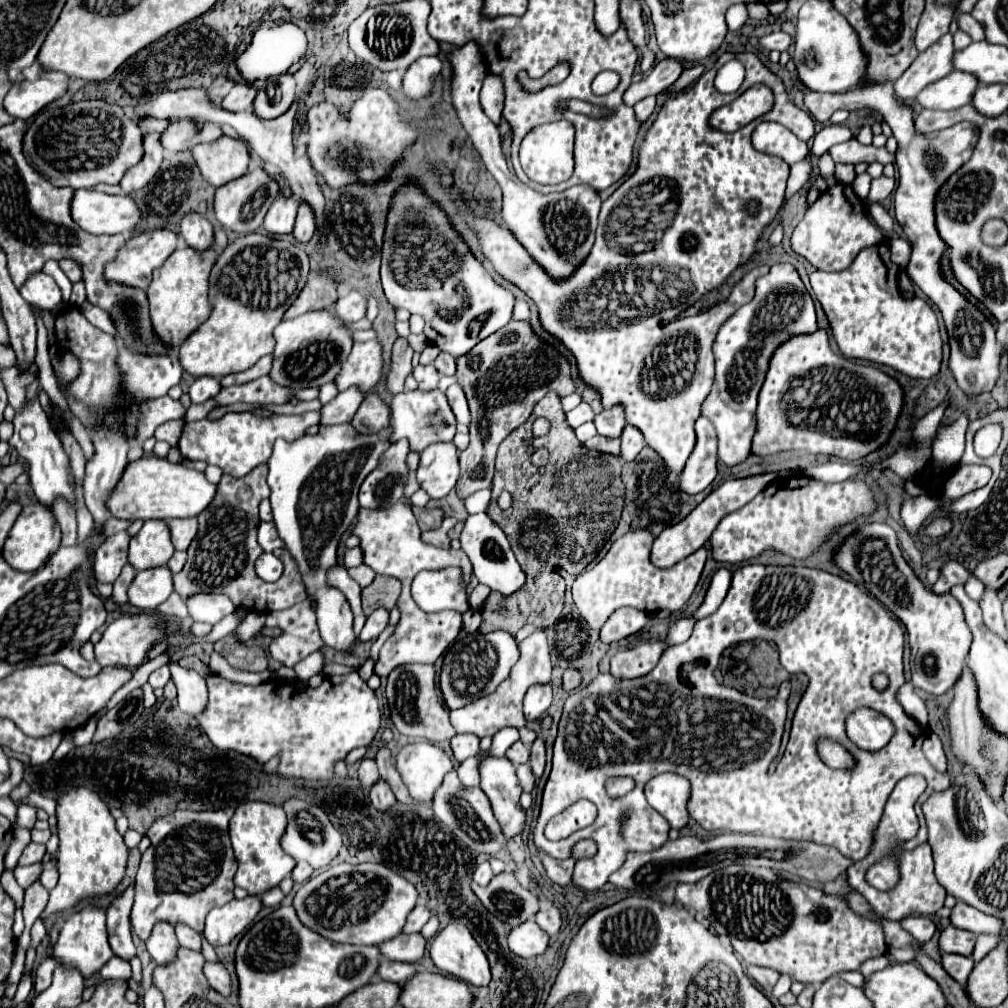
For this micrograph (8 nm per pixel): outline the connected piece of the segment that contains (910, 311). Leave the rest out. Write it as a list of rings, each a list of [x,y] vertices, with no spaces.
[[[875,244],[859,252],[853,266],[847,270],[835,274],[815,270],[809,278],[829,318],[833,336],[843,348],[843,356],[891,366],[911,378],[929,379],[941,366],[943,342],[937,316],[925,300],[917,296],[905,300],[899,290],[897,272],[899,268],[889,260],[889,248],[885,244]]]

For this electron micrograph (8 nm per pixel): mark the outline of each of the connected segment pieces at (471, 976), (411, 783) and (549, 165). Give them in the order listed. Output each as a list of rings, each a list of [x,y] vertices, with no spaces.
[[[449,924],[435,936],[431,958],[441,972],[459,976],[473,986],[487,986],[491,980],[489,962],[483,950],[461,924]]]
[[[431,742],[407,744],[397,754],[395,766],[411,798],[423,804],[433,802],[435,790],[443,784],[445,774],[453,770],[451,758]]]
[[[565,120],[555,124],[545,124],[531,130],[521,142],[521,166],[525,174],[539,184],[559,184],[571,178],[573,174],[573,126]]]

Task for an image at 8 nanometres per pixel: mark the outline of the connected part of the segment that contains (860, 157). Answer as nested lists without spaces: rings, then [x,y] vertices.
[[[857,138],[835,144],[827,152],[833,158],[833,162],[843,162],[843,164],[857,164],[857,162],[867,162],[869,164],[869,160],[877,160],[881,164],[895,162],[895,156],[889,154],[887,148],[875,148],[871,144],[863,146],[863,144],[857,142]]]

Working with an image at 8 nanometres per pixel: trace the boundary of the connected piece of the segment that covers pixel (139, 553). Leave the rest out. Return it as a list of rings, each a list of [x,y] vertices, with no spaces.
[[[147,520],[129,544],[129,564],[133,564],[135,570],[165,566],[173,554],[175,546],[165,520]]]

